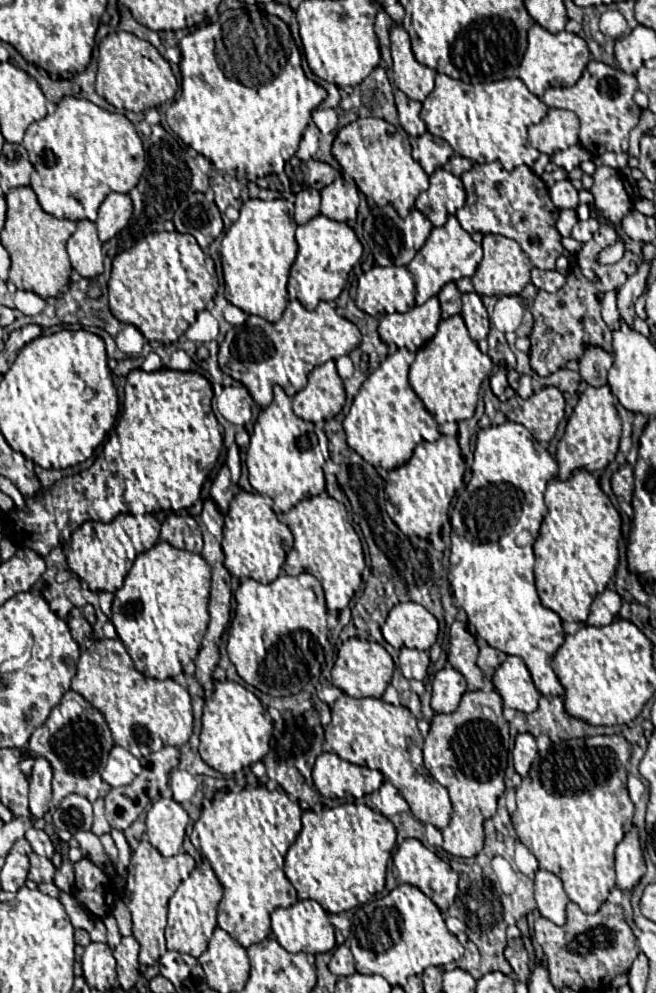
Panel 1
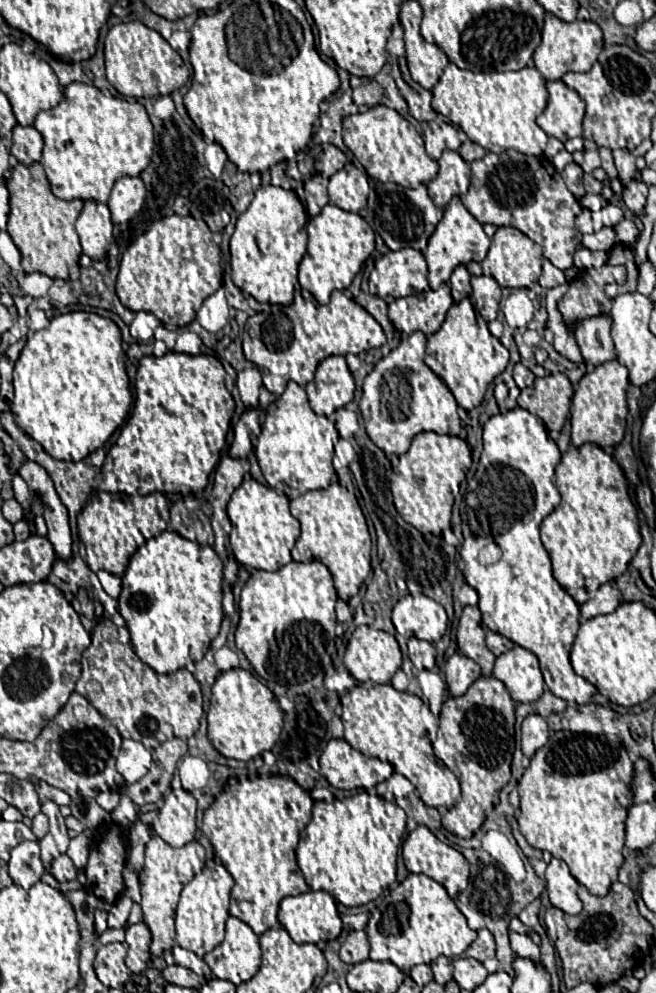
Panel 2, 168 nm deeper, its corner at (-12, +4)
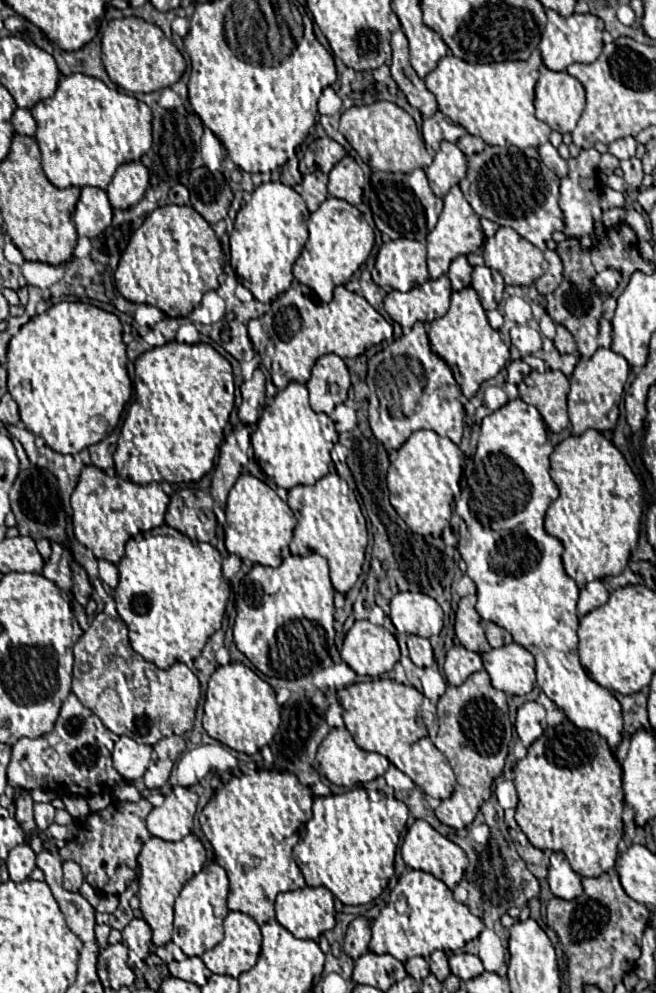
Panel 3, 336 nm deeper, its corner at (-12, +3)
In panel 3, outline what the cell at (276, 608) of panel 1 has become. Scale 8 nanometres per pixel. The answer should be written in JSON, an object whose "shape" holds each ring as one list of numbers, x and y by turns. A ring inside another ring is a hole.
{"shape":[[310,554,310,556,288,556,278,568,268,568,268,566,260,566,256,564,240,582,240,590,238,590,238,602,236,602,236,622,234,622,234,644,238,646,238,650,256,666,256,670,260,670,264,676,274,676,274,678,284,678,284,680,296,680,302,678,306,674,310,674,314,668,326,664,328,658,328,650,324,648,324,640,322,640,322,632,324,626,332,626,334,622,334,588,328,576,328,562,324,562,324,558,320,554]]}

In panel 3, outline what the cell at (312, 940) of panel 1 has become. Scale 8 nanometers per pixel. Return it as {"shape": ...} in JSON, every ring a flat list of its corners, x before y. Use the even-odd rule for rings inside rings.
{"shape":[[302,888,276,898,276,920,300,940,318,940,336,926,334,896,328,888]]}

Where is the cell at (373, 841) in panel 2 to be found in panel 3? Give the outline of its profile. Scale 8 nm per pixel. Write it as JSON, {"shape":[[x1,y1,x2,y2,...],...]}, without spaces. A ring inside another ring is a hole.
{"shape":[[355,786,344,794,332,794,326,798,314,798,312,818,306,824,306,830,298,844,294,846,294,860,302,870,308,886,324,886,328,888,342,904,358,906,376,900,390,878,394,876,394,856,401,833,406,830,409,810,402,801,386,796,375,790,367,790,363,786]]}

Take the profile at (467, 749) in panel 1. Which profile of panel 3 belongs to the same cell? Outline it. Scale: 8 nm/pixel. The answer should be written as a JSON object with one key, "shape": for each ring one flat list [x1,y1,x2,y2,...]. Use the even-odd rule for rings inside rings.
{"shape":[[486,670,472,674,462,686,448,686,446,694,438,700,438,736,434,746,448,758,458,786,454,794,442,800,436,808,436,818,456,830,470,826,480,810,480,802,492,794,492,782,502,774,508,744,512,740,512,724,508,716,506,694,496,690]]}

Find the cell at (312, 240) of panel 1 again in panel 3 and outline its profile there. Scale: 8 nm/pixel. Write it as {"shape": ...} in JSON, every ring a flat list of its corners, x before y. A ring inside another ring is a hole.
{"shape":[[326,198,320,204,320,208,310,214,307,226,310,230,310,238,304,250,308,252,310,258,296,260,294,278,300,284,312,288,322,302,330,302,332,290,340,284,346,284,352,278,352,274,370,256,372,246,374,246,374,232,358,208,338,198]]}

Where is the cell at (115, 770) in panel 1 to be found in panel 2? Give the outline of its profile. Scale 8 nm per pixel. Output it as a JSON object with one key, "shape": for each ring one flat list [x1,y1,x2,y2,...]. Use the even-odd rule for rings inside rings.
{"shape":[[134,739,122,741,122,749,116,759,116,769,126,779,128,785,136,783,140,777,144,777,144,773,148,773,150,765,152,765,152,755,142,743,138,743]]}

